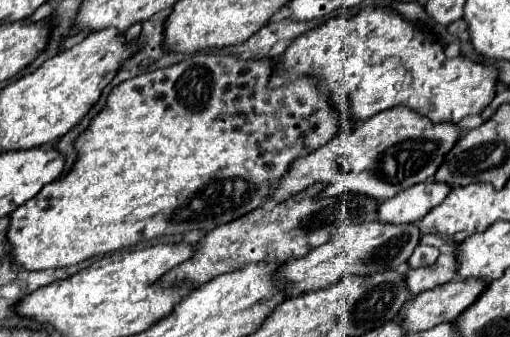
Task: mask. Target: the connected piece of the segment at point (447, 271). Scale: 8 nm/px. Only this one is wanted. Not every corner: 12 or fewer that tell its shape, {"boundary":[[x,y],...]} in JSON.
{"boundary":[[456,251],[408,271],[408,289],[430,291],[456,279]]}

